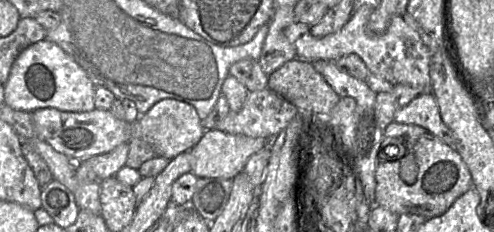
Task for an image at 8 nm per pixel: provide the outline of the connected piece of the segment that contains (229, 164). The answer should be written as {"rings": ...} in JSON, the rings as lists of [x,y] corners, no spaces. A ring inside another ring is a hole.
{"rings":[[[217,129],[205,130],[202,138],[190,149],[191,172],[198,178],[224,178],[233,180],[243,171],[248,160],[258,151],[269,145],[262,137],[229,134]]]}

